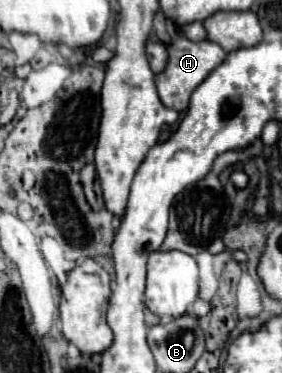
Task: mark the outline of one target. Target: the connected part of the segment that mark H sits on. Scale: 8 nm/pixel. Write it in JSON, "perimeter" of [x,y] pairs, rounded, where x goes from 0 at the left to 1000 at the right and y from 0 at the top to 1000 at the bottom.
{"perimeter":[[[596,51],[596,88],[610,94],[610,121],[596,121],[596,174],[589,185],[553,201],[553,233],[560,233],[560,249],[567,249],[567,265],[589,287],[603,292],[624,292],[624,298],[660,298],[667,292],[667,271],[674,271],[674,255],[681,244],[745,201],[745,190],[759,190],[801,153],[801,137],[752,115],[752,110],[674,110],[660,99],[645,99],[617,67],[617,56]]]}

